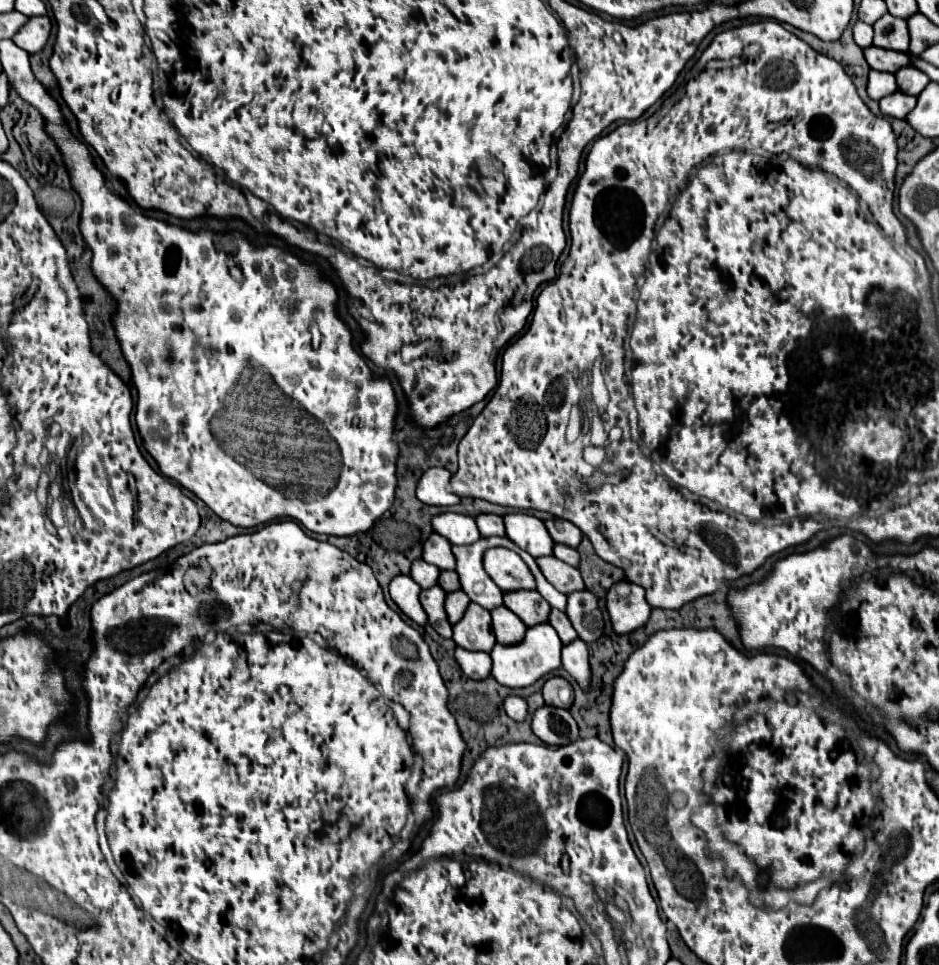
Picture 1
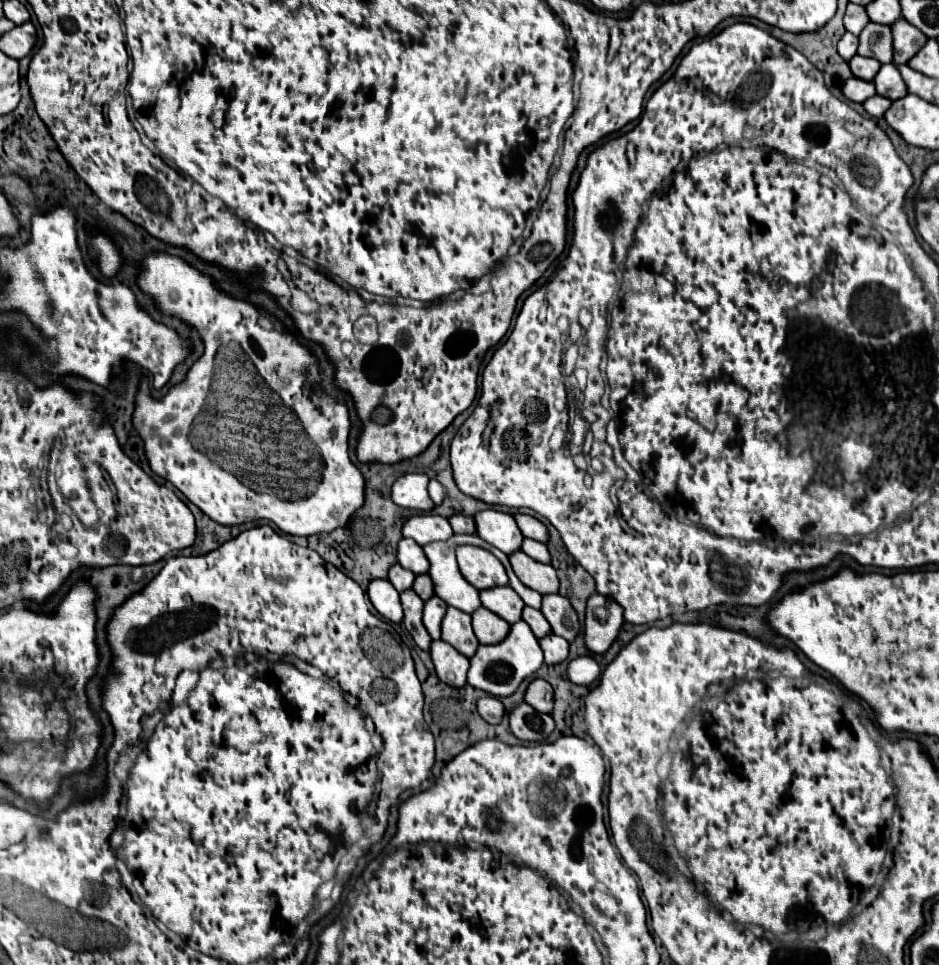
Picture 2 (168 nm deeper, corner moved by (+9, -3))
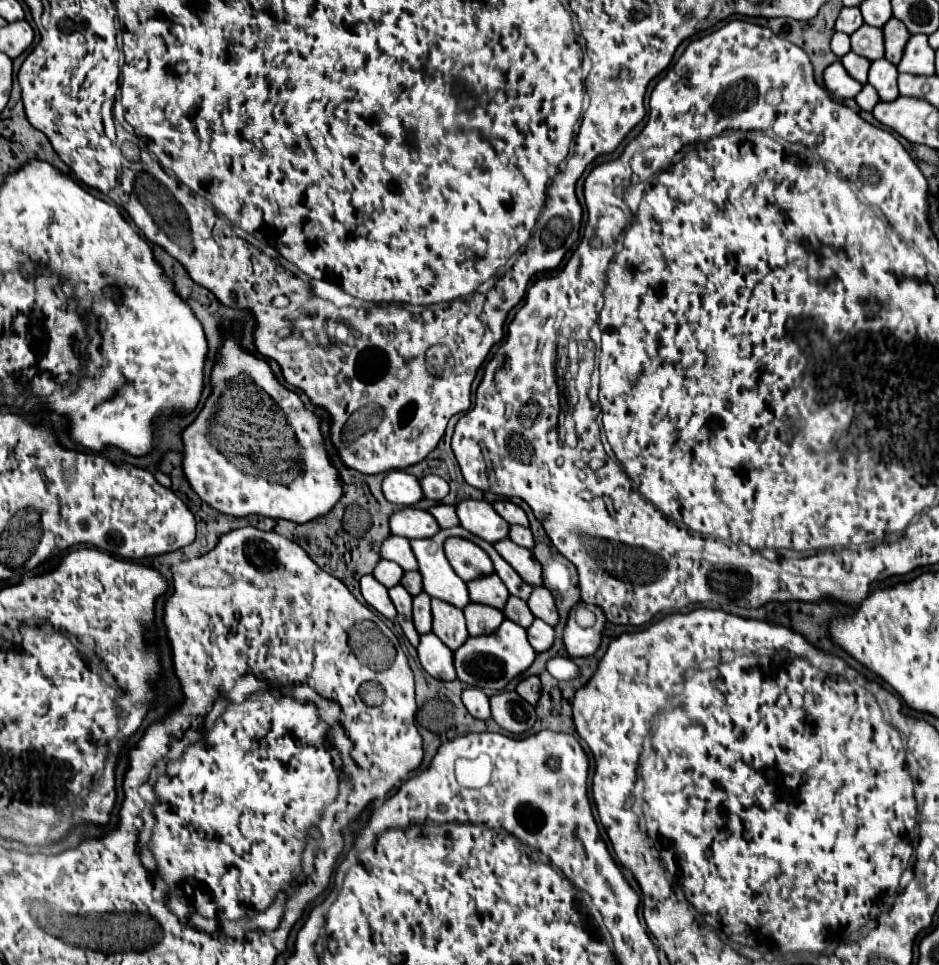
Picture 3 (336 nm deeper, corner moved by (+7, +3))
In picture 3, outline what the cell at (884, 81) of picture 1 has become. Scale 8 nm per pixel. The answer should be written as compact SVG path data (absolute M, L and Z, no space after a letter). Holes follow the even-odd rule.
M833 63L829 69L825 69L825 85L835 99L855 97L863 89L859 81L853 81L853 77L849 77L841 63Z

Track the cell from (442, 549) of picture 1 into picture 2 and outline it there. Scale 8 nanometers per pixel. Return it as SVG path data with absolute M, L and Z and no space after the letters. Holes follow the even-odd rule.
M401 539L397 547L397 563L403 565L405 569L413 571L415 575L427 573L429 561L423 553L423 549L413 541L413 539Z

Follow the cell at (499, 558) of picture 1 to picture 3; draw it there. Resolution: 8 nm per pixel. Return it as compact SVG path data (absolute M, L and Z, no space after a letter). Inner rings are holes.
M453 537L445 541L445 555L449 557L449 563L453 565L453 571L463 581L473 581L473 579L491 575L495 571L489 555L479 545L467 539Z

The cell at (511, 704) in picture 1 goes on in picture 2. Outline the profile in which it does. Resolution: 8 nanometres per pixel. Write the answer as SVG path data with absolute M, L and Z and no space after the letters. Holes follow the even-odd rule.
M491 695L479 699L477 711L479 711L479 715L481 715L487 723L491 723L491 725L501 723L503 717L505 717L505 707L503 707L503 703L501 703L497 697L491 697Z

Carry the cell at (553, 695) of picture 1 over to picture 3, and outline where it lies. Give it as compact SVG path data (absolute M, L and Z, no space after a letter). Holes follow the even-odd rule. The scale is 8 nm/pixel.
M527 677L517 685L517 693L529 701L531 705L535 705L541 697L541 679L539 677Z

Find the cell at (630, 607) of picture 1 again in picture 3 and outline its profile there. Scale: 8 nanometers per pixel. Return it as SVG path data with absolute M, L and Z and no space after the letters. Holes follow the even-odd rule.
M579 603L577 607L571 609L569 613L569 621L565 625L565 647L569 657L589 657L593 655L599 647L601 647L601 637L603 637L603 629L607 625L605 613L601 607L597 605L587 605L587 603ZM579 607L587 607L593 615L595 615L595 623L583 627L577 623L575 613Z

